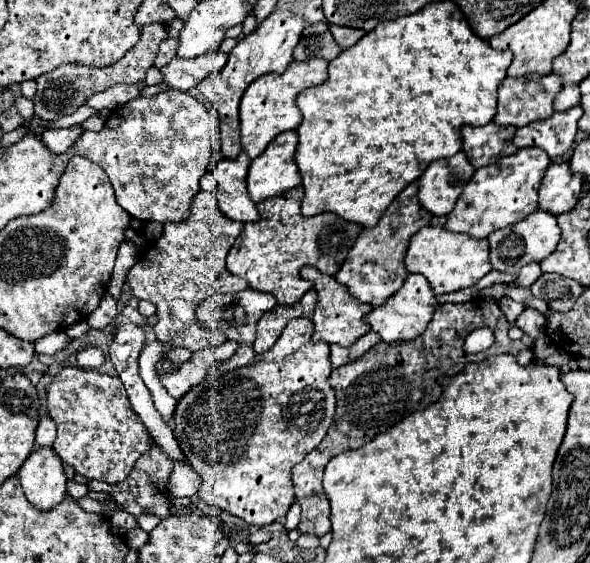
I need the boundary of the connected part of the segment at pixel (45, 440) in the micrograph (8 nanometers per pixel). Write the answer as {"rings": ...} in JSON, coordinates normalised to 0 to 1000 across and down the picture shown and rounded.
{"rings":[[[76,735],[66,742],[66,753],[63,753],[63,764],[59,764],[59,785],[66,792],[86,792],[90,782],[93,782],[93,750]]]}

